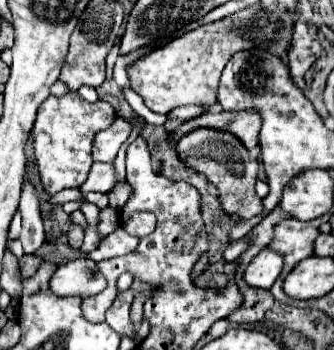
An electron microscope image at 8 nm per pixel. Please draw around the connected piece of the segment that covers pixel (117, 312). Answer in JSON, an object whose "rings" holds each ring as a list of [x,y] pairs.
{"rings":[[[131,288],[125,292],[119,292],[115,302],[107,310],[107,324],[117,332],[117,334],[133,334],[133,322],[129,318],[129,310],[133,304],[133,292]]]}

